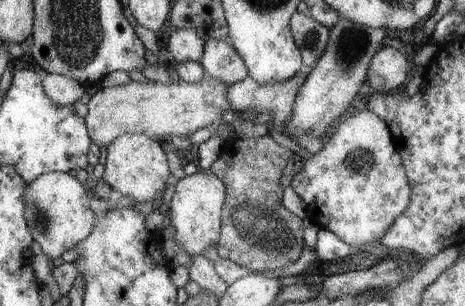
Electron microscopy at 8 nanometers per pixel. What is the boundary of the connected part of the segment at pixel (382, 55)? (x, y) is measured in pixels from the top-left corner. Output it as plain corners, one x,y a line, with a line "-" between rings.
386,47
372,59
369,84
379,93
399,90
409,76
409,60
395,48

